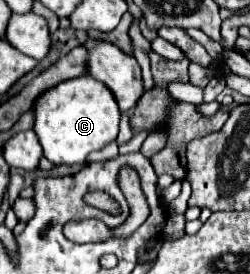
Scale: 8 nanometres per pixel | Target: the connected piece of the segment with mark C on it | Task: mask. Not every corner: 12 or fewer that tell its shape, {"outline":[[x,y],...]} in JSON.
{"outline":[[91,76],[35,100],[53,164],[83,164],[119,132],[117,102]]}

